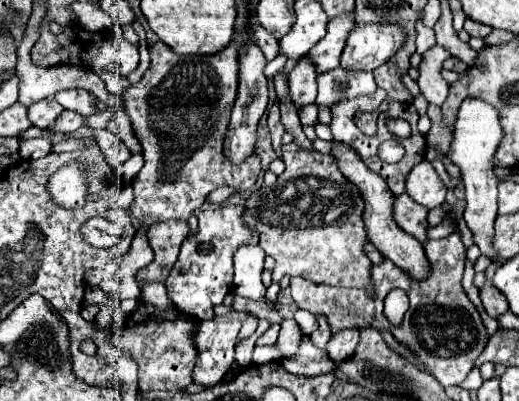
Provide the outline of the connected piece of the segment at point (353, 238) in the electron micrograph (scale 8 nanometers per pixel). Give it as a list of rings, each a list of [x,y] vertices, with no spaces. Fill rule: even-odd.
[[[287,144],[281,152],[285,172],[271,188],[259,188],[245,202],[245,222],[259,230],[259,246],[277,262],[273,282],[279,282],[287,274],[327,286],[369,286],[369,270],[373,264],[365,254],[367,230],[361,218],[365,210],[361,192],[341,174],[333,156],[301,150],[297,144]],[[313,176],[315,188],[307,184]]]

